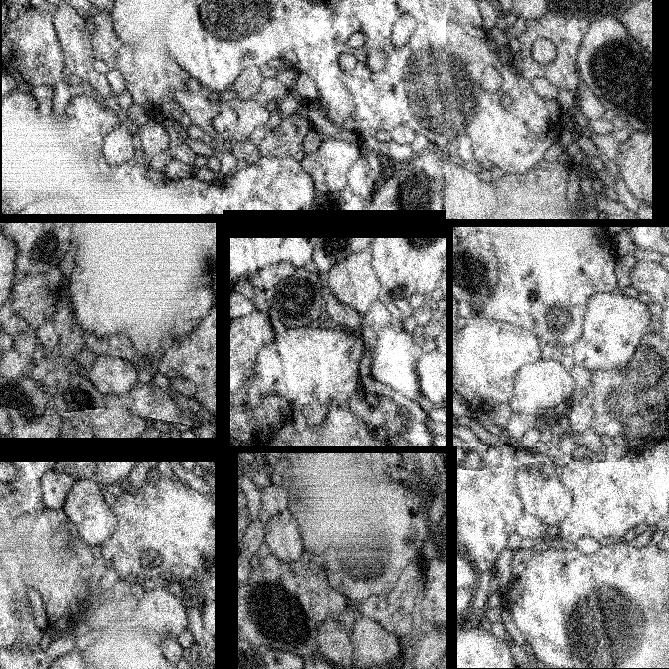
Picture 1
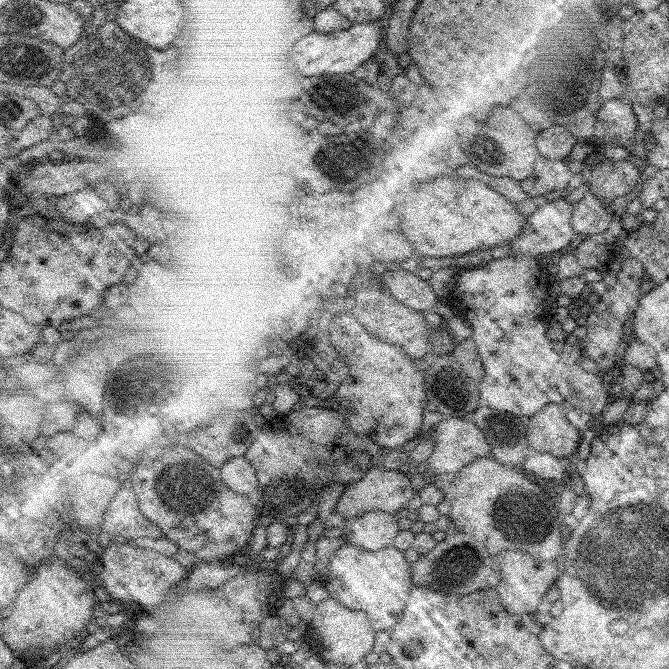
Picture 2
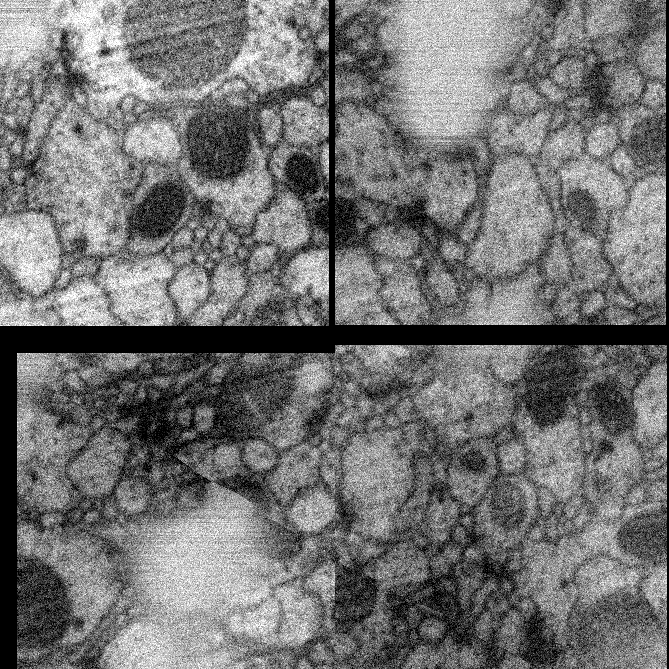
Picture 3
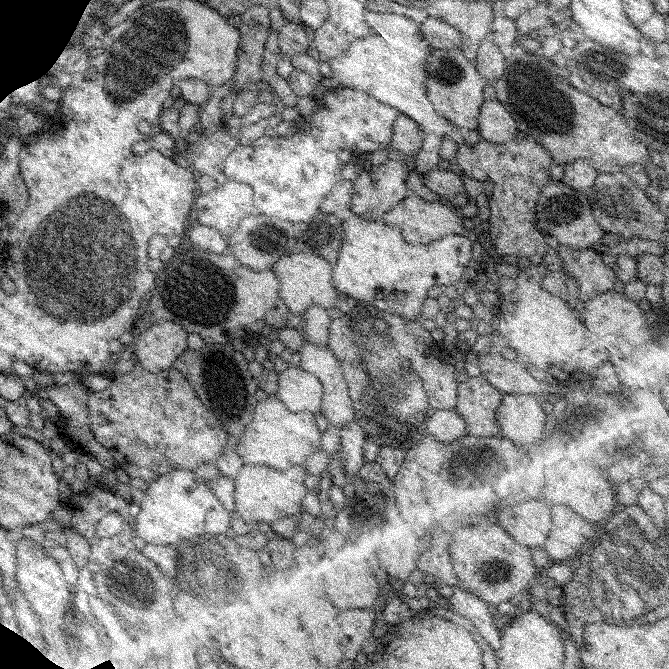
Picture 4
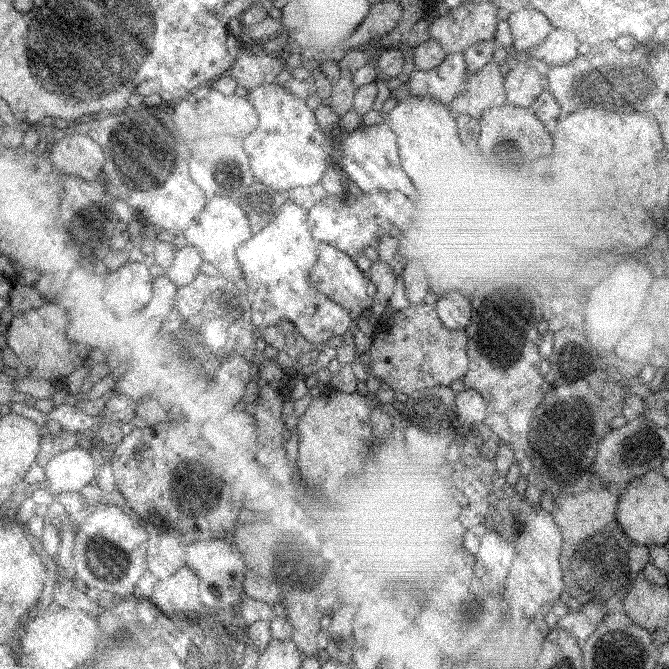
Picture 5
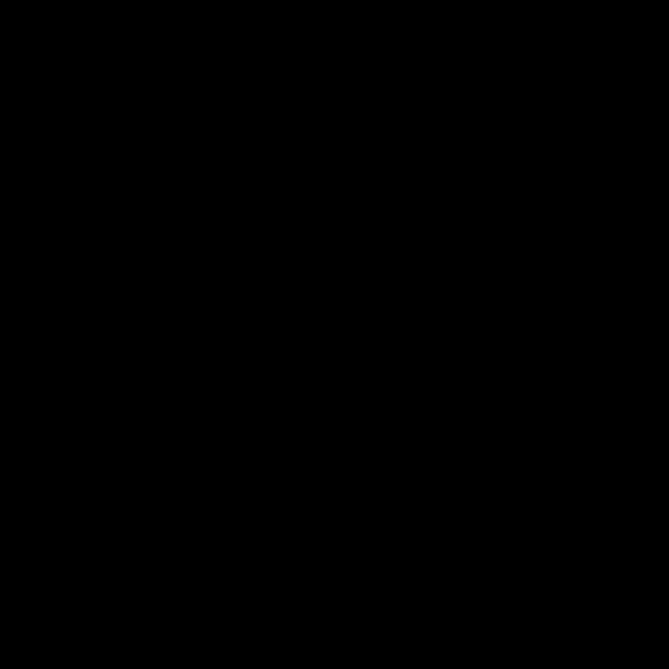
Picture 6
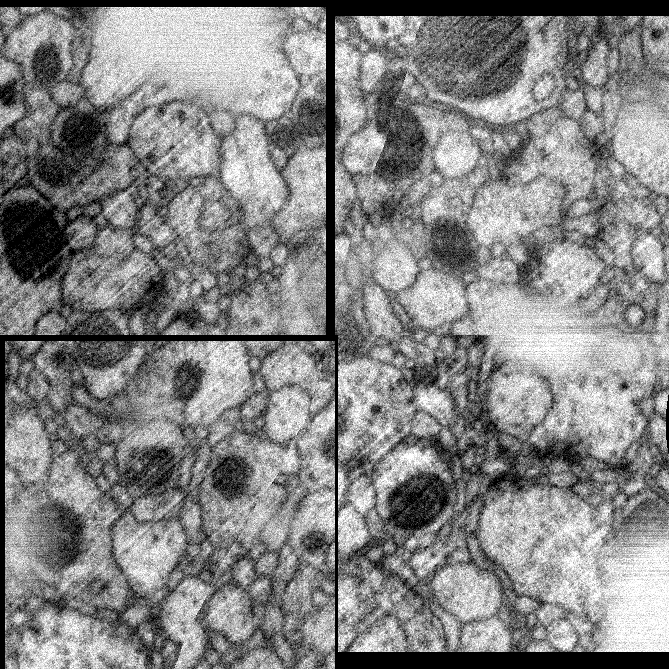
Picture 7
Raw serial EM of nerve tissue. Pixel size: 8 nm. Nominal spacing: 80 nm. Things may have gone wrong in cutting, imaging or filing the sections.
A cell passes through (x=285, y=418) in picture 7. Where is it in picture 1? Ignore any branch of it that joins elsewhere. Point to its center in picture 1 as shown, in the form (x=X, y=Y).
(x=282, y=533)

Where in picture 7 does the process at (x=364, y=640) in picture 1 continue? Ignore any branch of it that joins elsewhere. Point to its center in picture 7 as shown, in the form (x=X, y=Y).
(x=346, y=533)

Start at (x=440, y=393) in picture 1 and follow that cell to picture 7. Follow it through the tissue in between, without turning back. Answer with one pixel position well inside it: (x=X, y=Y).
(x=395, y=268)

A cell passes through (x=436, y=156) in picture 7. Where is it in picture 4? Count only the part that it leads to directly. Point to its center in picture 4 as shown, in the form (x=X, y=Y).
(x=161, y=345)

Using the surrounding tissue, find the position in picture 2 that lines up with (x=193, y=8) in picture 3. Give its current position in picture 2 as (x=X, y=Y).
(x=655, y=556)

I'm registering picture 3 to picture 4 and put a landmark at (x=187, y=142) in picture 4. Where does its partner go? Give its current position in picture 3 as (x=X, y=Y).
(x=339, y=55)

